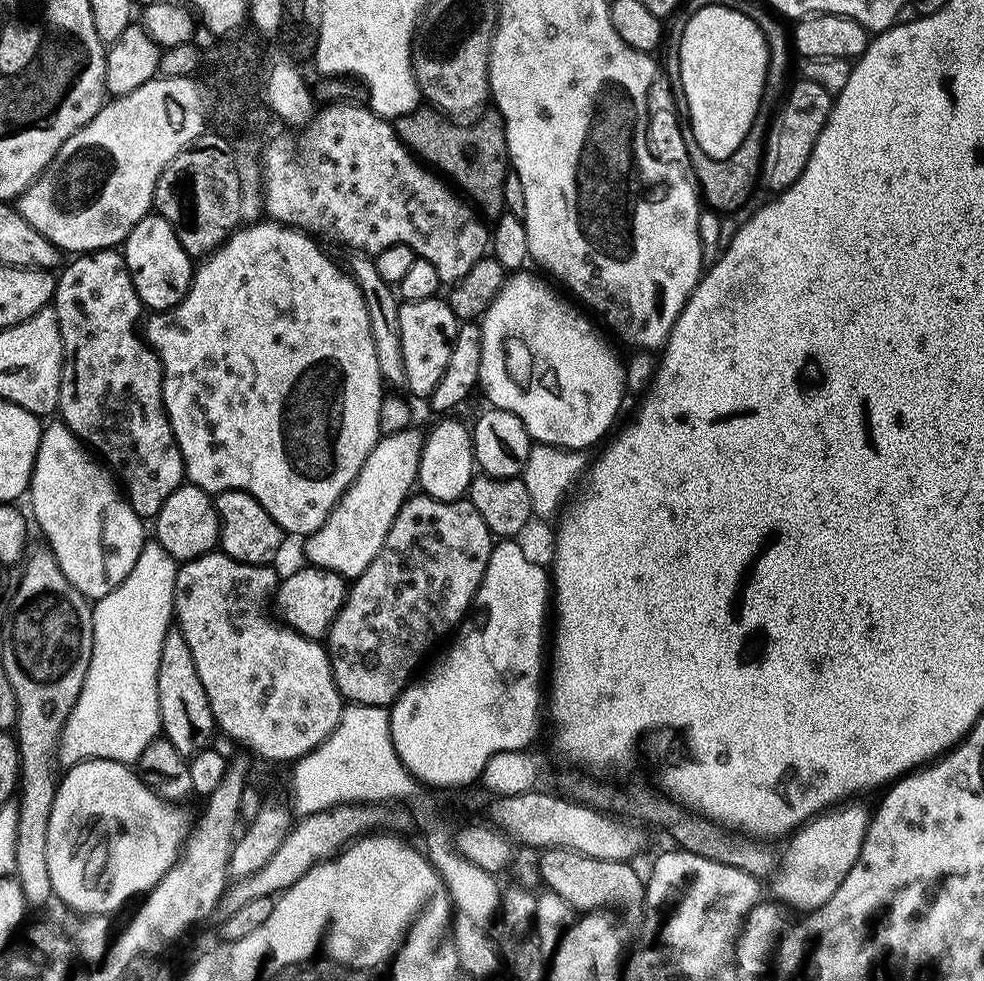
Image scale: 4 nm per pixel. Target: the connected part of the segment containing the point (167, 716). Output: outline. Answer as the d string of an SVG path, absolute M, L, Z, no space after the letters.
M170 630L162 642L162 654L158 662L158 710L163 739L169 740L186 758L191 758L213 743L212 732L217 731L212 707L206 698L202 678L194 667L194 654L186 646L186 638L179 630Z

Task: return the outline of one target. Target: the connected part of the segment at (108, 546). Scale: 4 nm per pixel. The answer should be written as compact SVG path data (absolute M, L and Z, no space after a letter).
M62 422L55 423L49 428L47 425L40 434L40 445L30 485L32 512L36 515L37 526L44 531L44 536L48 539L45 540L47 547L52 549L62 574L66 574L68 581L88 597L89 601L95 602L118 587L130 574L134 562L138 562L138 554L146 543L145 521L132 509L122 495L117 481L109 475L105 465L89 451L84 441L77 438Z

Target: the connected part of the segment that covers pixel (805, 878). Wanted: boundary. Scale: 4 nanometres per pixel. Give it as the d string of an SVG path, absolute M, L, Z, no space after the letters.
M852 800L825 809L812 817L787 839L782 856L771 875L771 896L777 903L802 914L820 909L833 897L861 853L871 819L869 808Z

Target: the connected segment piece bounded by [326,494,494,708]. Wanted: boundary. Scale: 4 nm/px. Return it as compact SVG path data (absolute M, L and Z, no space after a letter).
M423 494L409 495L386 534L382 550L378 550L374 562L348 584L344 604L328 627L328 657L334 682L345 701L383 708L399 698L428 647L444 635L447 637L467 616L486 574L493 543L494 537L486 522L482 522L482 514L478 514L467 499L435 500Z

